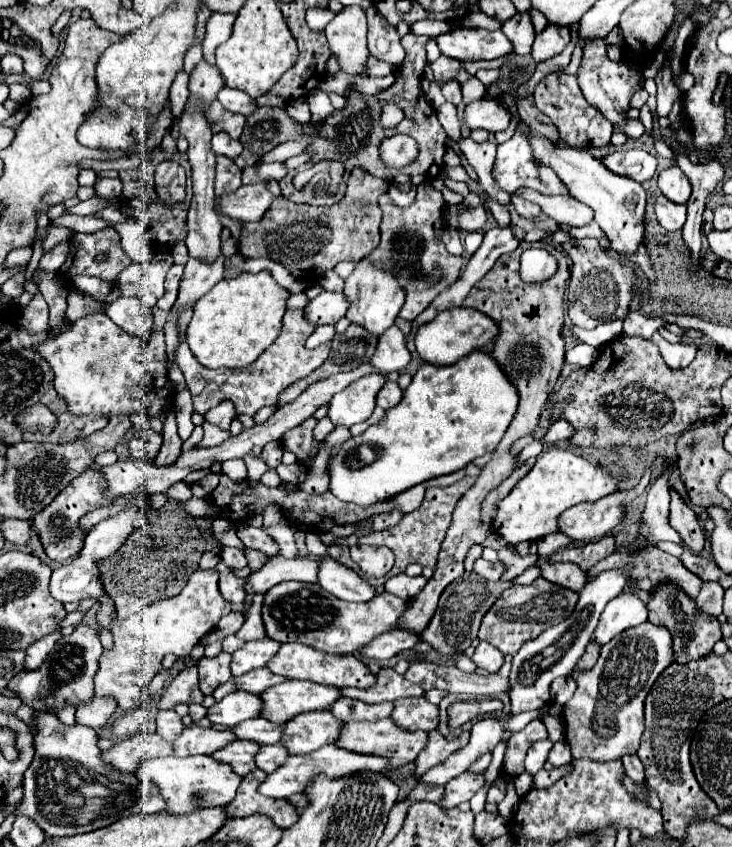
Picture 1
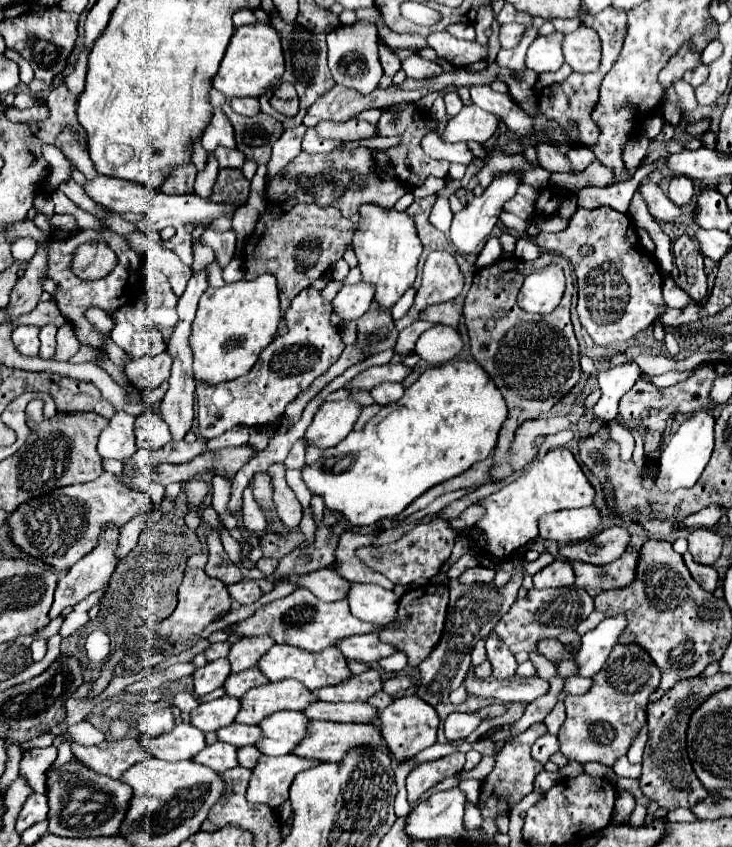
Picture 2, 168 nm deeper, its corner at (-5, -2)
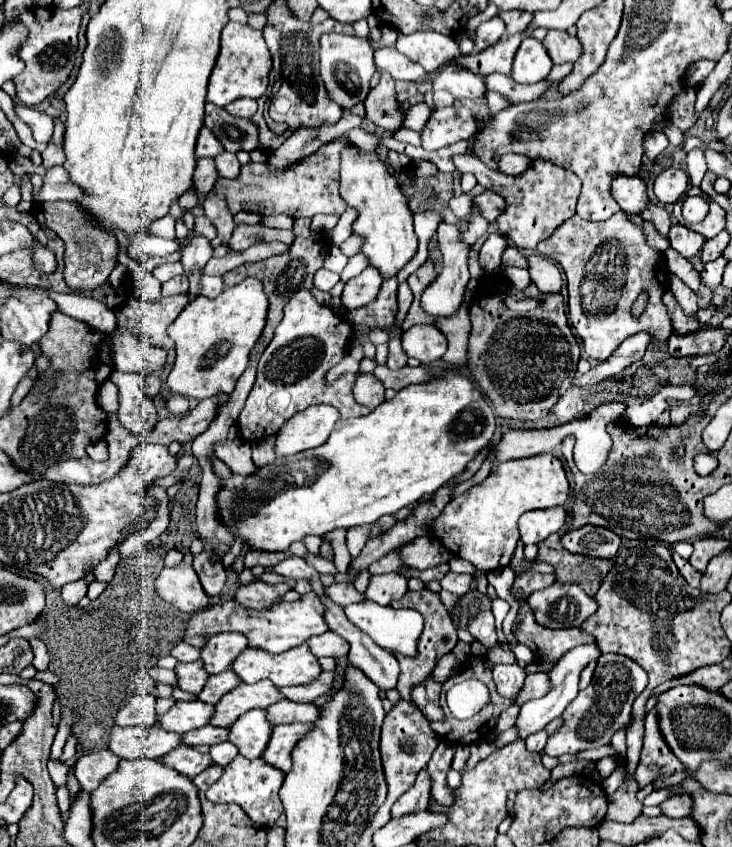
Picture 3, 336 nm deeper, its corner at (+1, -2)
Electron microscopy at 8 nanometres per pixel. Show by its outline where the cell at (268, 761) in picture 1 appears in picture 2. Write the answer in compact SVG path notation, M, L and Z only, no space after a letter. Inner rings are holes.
M244 745L244 747L238 749L238 763L240 763L240 767L252 769L256 765L256 761L258 761L260 755L262 753L254 745Z

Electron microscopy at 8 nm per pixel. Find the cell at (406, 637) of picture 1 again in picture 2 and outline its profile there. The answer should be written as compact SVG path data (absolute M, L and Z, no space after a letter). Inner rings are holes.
M376 633L344 637L342 641L338 641L336 647L346 659L354 659L362 663L376 663L380 657L392 655L396 651L392 645L384 645Z

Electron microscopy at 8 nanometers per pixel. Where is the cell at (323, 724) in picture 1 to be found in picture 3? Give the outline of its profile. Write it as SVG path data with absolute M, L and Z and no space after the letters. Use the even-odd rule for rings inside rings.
M252 709L252 713L244 713L244 717L240 717L240 721L230 727L230 741L238 747L244 757L258 759L268 747L272 729L274 725L268 721L266 711Z

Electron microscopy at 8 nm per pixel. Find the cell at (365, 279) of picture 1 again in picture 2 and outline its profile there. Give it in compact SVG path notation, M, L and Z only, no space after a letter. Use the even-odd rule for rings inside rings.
M370 203L360 205L360 221L354 231L352 247L358 257L362 279L376 285L374 305L392 309L392 305L404 295L404 291L412 287L416 279L416 265L422 255L422 243L418 239L412 217L406 211L386 209Z

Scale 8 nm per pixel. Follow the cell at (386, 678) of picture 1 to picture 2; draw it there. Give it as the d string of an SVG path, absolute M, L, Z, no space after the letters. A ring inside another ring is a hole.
M368 669L364 673L352 675L350 681L342 681L342 685L316 689L314 697L320 701L366 701L380 689L382 681L378 677L378 671Z

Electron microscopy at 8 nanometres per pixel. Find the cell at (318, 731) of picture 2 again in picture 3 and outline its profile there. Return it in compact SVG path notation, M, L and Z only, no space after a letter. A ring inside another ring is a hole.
M314 723L276 725L272 731L272 741L268 743L268 749L264 751L262 759L268 761L270 765L282 769L284 773L288 773L292 767L292 749L312 729L314 729Z

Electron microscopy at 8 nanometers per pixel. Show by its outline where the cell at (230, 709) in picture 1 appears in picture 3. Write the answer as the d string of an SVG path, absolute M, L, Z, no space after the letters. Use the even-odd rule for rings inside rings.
M176 701L176 705L162 717L158 717L158 723L164 729L170 729L174 733L188 733L192 729L200 729L210 723L214 715L214 705L202 703L202 701Z

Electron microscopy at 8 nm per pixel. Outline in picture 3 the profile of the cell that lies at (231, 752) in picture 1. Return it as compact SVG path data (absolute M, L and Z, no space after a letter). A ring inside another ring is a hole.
M180 745L180 749L174 749L172 753L168 753L168 757L162 757L162 761L188 777L194 777L208 769L210 765L214 765L210 753L200 753L188 745Z

